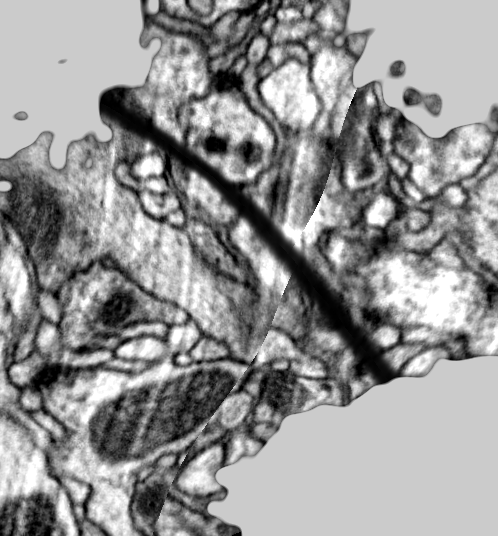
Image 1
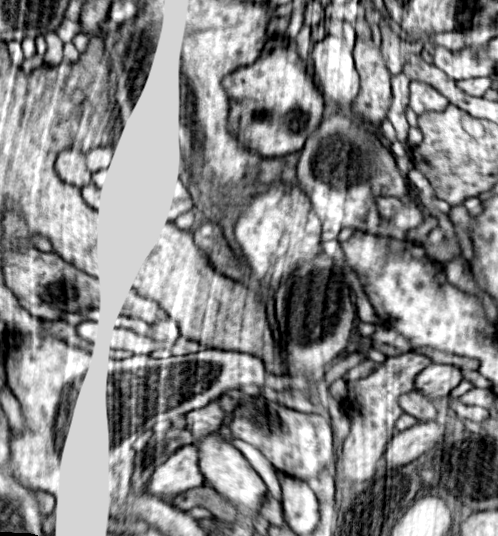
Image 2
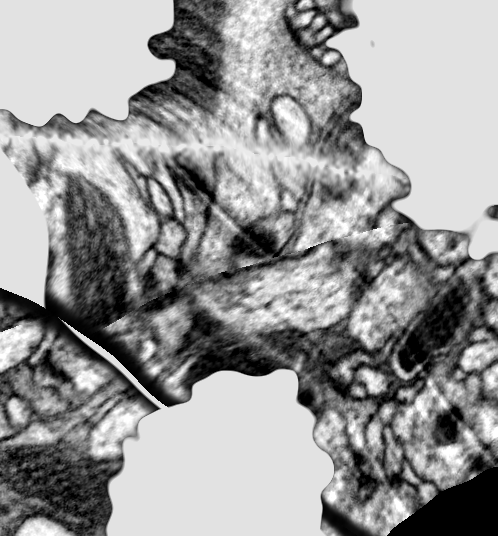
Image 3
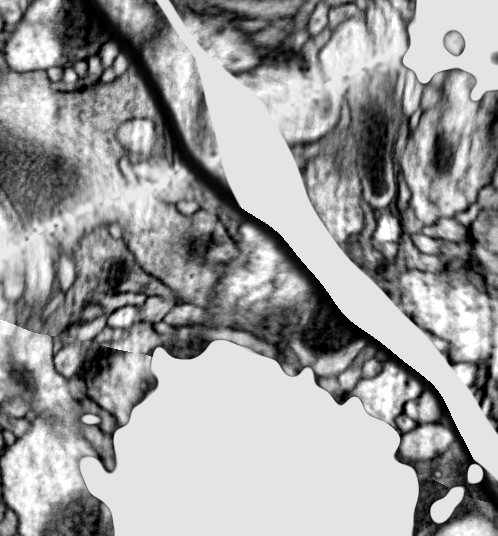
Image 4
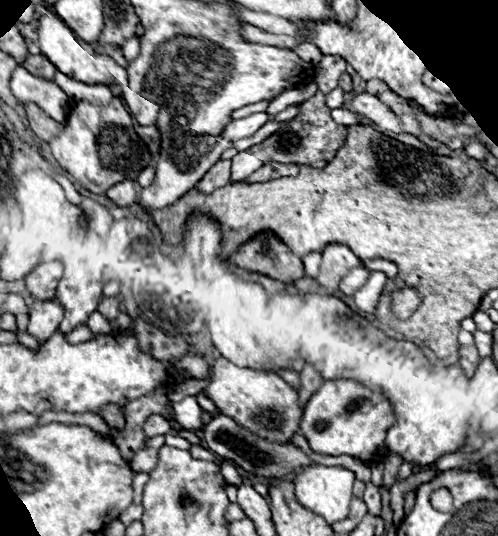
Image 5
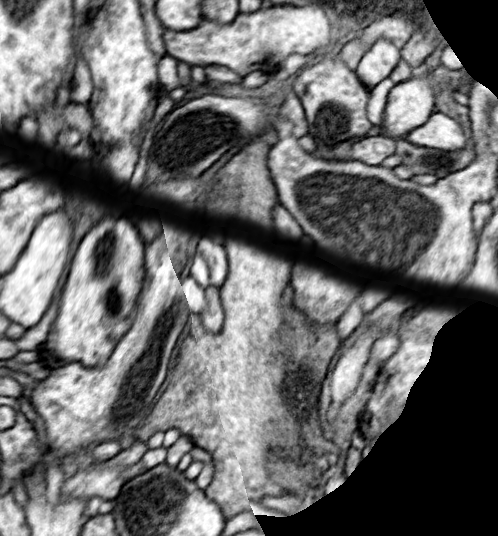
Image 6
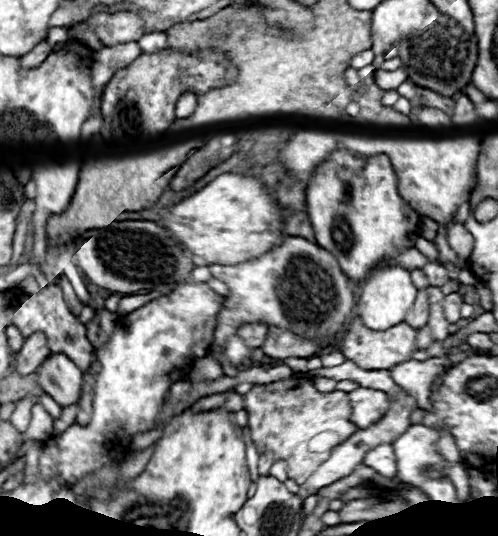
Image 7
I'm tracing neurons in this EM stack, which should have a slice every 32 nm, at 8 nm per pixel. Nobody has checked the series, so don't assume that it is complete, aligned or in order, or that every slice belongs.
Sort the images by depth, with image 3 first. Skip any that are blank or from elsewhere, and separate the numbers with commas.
3, 4, 5, 1, 6, 2, 7

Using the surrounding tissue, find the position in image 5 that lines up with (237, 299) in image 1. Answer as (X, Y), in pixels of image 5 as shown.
(225, 237)

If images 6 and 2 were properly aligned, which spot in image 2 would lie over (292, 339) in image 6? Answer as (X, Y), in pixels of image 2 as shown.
(12, 233)

